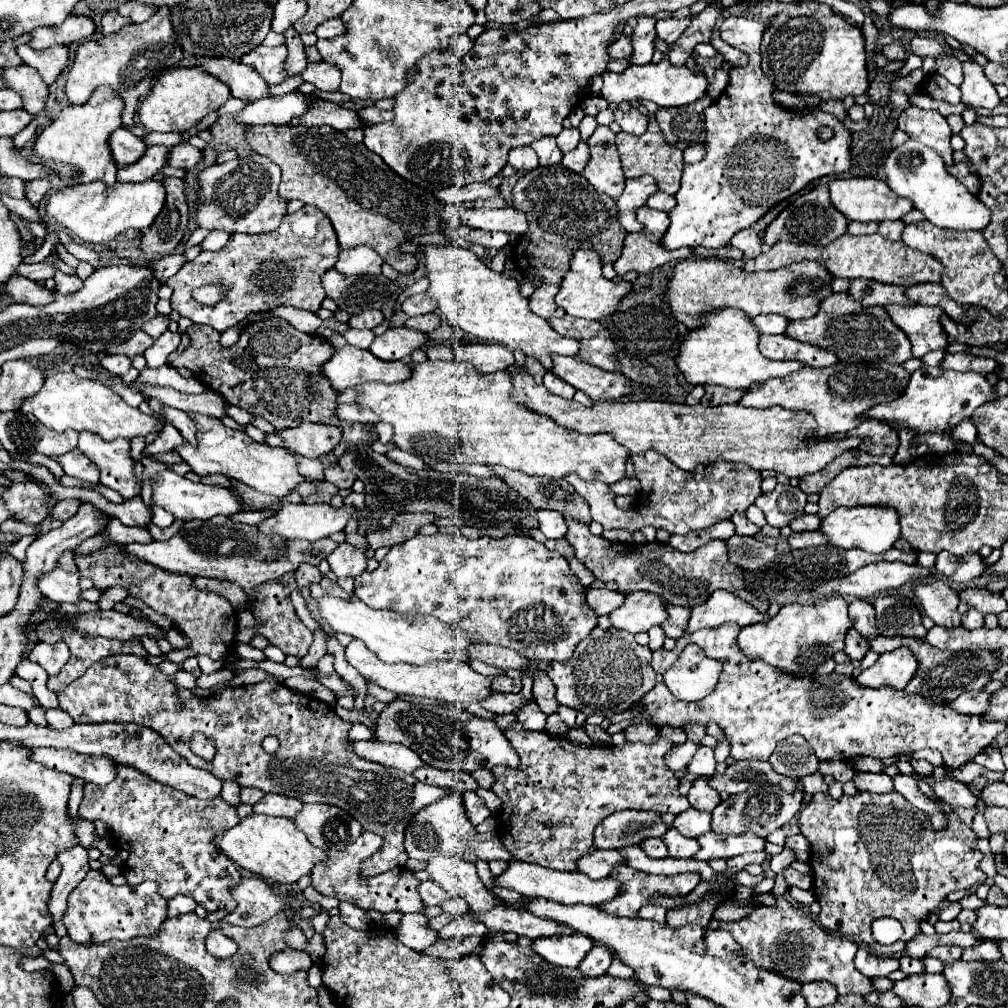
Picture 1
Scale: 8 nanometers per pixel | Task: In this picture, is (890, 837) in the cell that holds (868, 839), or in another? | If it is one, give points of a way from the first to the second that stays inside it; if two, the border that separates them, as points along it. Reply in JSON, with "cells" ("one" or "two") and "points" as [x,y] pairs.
{"cells":"one","points":[[878,833]]}

